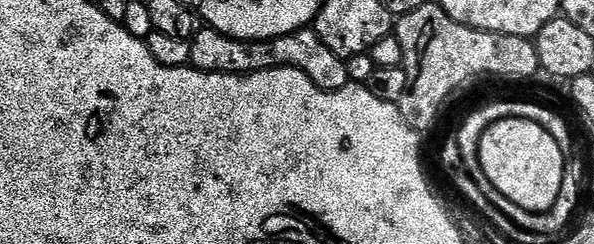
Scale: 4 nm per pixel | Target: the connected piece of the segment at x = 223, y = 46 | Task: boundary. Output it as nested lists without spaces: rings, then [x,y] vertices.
[[[209,27],[199,28],[190,43],[190,65],[201,73],[259,73],[265,69],[299,69],[324,91],[340,91],[351,84],[346,66],[346,58],[336,55],[314,34],[313,28],[307,27],[280,35],[267,41],[241,41],[232,39],[220,31]]]

